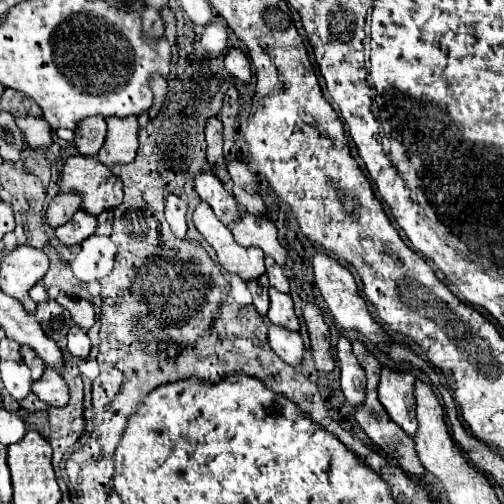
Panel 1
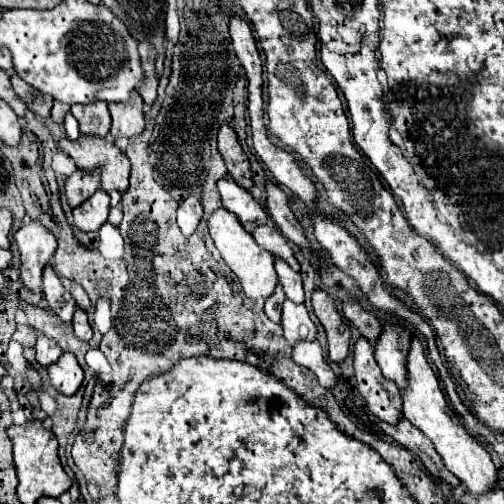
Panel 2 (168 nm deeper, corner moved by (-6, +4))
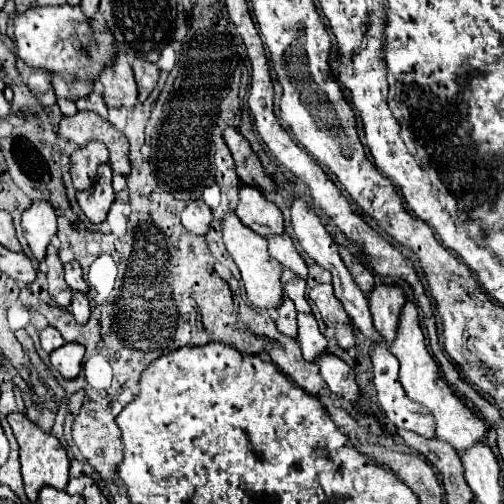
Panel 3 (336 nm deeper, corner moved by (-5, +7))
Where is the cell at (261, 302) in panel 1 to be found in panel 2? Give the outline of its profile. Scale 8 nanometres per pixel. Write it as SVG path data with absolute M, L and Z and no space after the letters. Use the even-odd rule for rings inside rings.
M278 284L276 290L274 290L274 294L266 300L266 306L264 306L266 316L268 316L272 322L278 322L278 324L280 324L280 318L282 318L282 302L284 302L284 300L286 300L286 294L284 294L282 286Z

